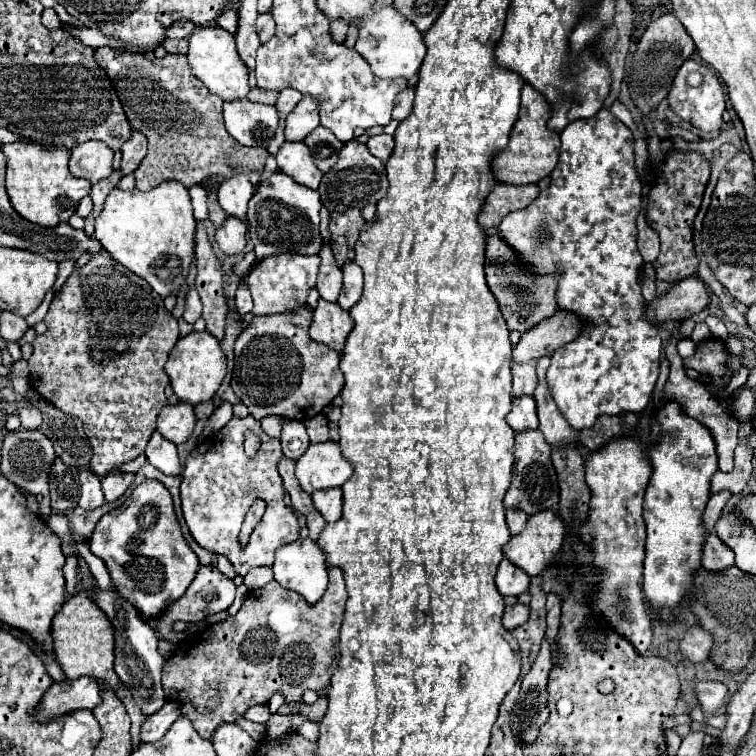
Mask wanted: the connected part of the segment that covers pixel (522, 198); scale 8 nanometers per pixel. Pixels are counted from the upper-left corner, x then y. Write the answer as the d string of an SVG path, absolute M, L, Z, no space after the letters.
M498 183L492 187L488 193L480 213L478 213L478 223L482 229L498 227L498 223L512 211L528 207L536 197L538 197L538 187L536 185L506 185Z

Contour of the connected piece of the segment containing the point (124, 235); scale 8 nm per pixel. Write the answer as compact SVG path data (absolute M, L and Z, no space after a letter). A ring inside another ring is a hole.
M168 181L146 193L114 189L96 217L94 237L118 263L146 279L160 297L178 297L194 261L194 229L188 189L178 181Z

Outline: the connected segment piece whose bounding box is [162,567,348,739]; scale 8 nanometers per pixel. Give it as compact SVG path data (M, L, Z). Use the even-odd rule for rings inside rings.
M330 567L330 585L314 605L276 581L250 591L236 617L192 635L166 661L162 669L166 701L176 701L180 715L194 723L198 735L212 739L220 723L232 723L246 709L266 705L278 691L286 703L298 703L304 691L328 687L340 657L338 635L346 599L338 567Z

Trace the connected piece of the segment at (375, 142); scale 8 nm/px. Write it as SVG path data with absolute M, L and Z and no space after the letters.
M380 133L380 135L370 137L366 145L374 157L378 157L380 161L388 161L388 157L392 155L392 149L394 149L394 137Z

